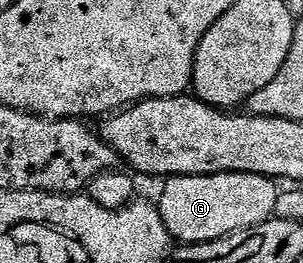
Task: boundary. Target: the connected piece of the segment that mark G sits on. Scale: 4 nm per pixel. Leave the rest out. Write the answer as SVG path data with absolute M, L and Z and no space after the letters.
M217 173L203 177L171 177L165 182L162 198L156 201L164 227L175 242L196 245L204 241L215 241L232 235L241 229L256 227L274 217L274 208L280 189L271 178L251 173Z

